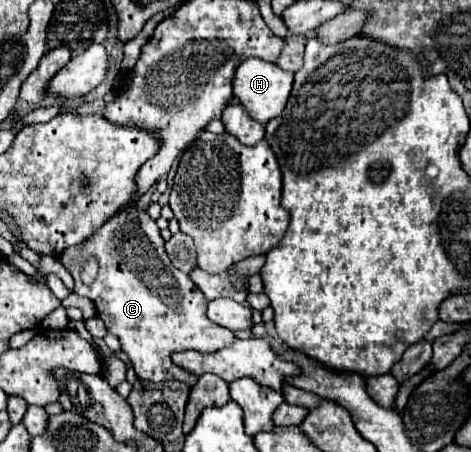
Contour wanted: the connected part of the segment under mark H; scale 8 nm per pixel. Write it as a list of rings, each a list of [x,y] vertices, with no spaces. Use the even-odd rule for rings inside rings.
[[[250,57],[250,59],[242,61],[236,69],[234,95],[240,99],[240,103],[246,107],[246,111],[250,115],[254,115],[256,121],[268,123],[270,119],[274,119],[274,115],[280,115],[282,109],[286,107],[286,101],[292,91],[292,81],[294,81],[294,75],[290,71],[282,71],[276,63],[268,63],[258,57]]]

